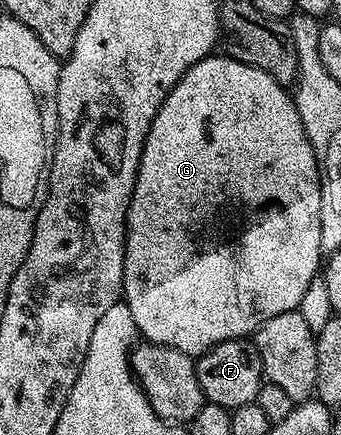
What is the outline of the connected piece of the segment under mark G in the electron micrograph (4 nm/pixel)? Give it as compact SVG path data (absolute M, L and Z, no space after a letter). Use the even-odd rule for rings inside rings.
M213 54L190 66L184 77L170 90L166 102L162 102L150 126L136 175L134 194L128 207L122 300L130 306L137 333L145 341L170 346L196 358L211 350L215 344L251 337L262 325L270 322L270 318L278 318L278 314L297 311L302 302L302 294L306 294L322 268L321 183L322 168L318 163L315 147L308 141L302 118L298 118L295 99L285 85L270 78L270 74L254 66L246 66L227 54Z

